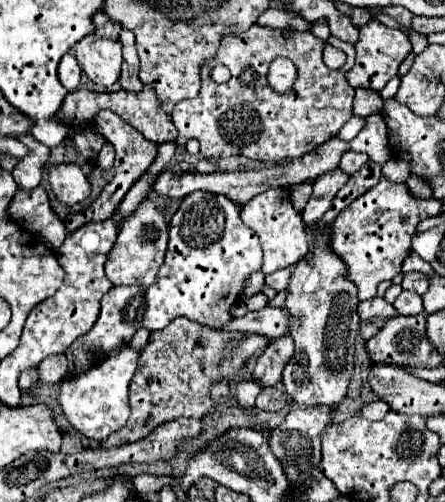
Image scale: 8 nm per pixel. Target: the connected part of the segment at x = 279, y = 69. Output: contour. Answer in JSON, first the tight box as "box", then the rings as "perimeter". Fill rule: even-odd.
{"box":[267,58,297,94],"perimeter":[[[275,58],[269,66],[269,72],[267,72],[267,80],[269,80],[269,86],[277,92],[277,94],[285,94],[293,88],[295,80],[297,80],[297,70],[295,66],[291,64],[291,60],[287,58]]]}

